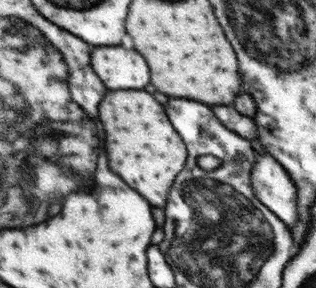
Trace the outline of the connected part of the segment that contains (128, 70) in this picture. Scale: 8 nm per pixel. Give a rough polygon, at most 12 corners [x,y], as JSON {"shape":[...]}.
{"shape":[[95,47],[107,89],[143,89],[149,67],[133,49]]}

